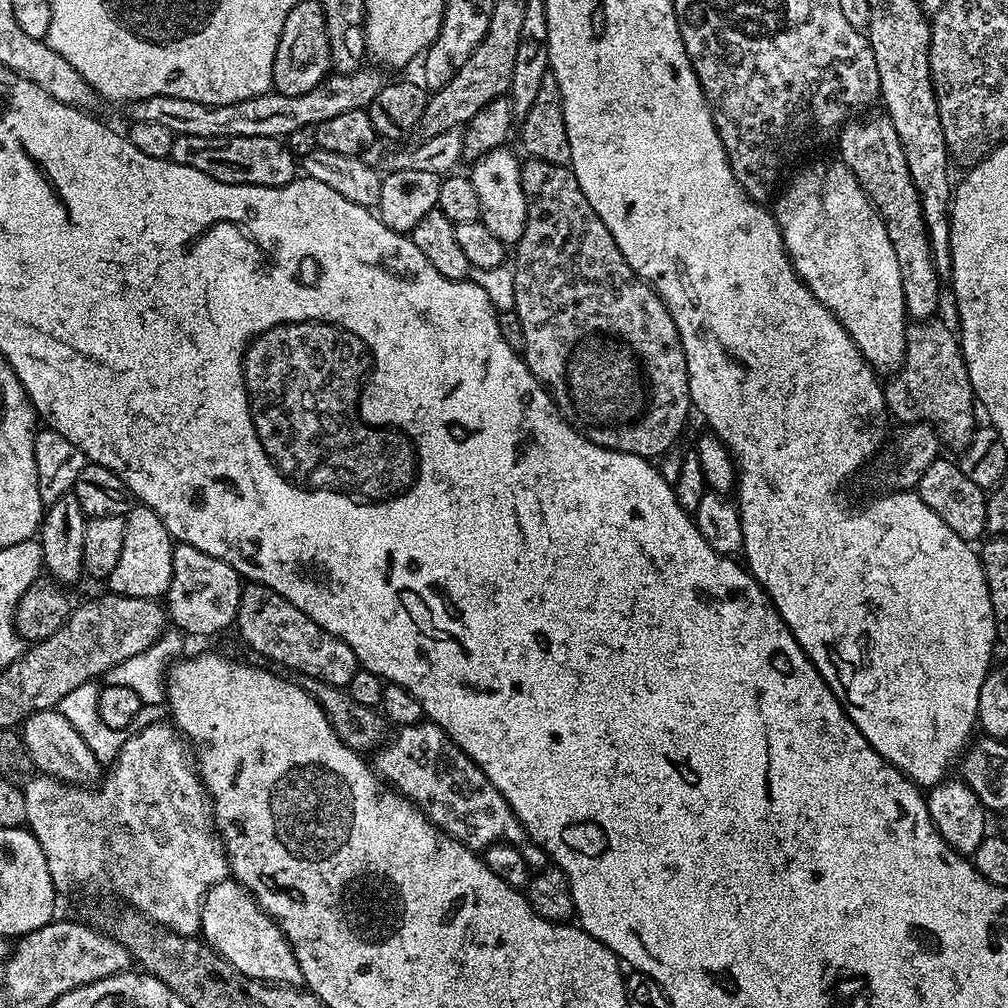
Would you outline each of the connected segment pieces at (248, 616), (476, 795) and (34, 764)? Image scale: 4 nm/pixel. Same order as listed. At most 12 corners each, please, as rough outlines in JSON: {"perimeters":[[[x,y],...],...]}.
{"perimeters":[[[244,584],[235,627],[289,673],[347,689],[354,650],[270,586]],[[436,724],[396,728],[370,763],[435,828],[525,843],[482,769]],[[59,710],[30,714],[22,735],[31,767],[81,786],[102,765]]]}

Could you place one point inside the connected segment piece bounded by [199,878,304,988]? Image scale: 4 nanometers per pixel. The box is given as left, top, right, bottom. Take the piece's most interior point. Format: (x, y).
(232, 923)

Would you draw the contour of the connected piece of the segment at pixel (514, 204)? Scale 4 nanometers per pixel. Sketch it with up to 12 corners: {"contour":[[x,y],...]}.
{"contour":[[505,146],[471,165],[480,221],[519,244],[528,211],[521,157]]}

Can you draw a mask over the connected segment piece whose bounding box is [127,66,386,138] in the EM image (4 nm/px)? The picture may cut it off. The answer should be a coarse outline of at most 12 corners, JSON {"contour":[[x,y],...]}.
{"contour":[[379,67],[329,74],[314,90],[229,104],[155,96],[133,121],[177,136],[275,136],[367,109]]}

